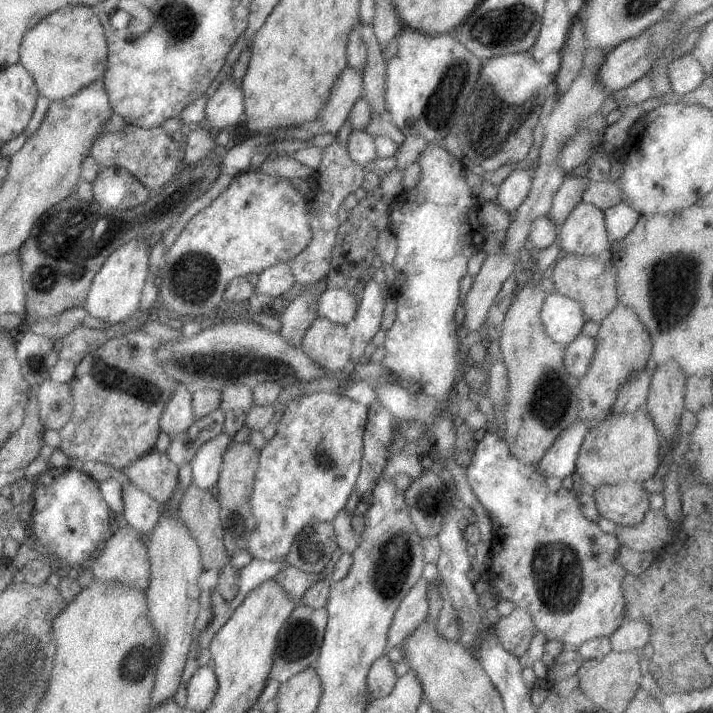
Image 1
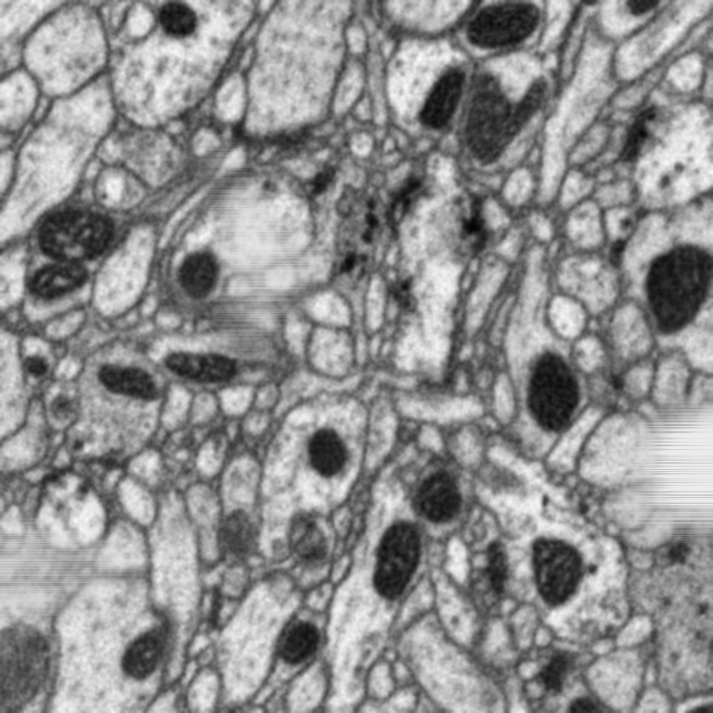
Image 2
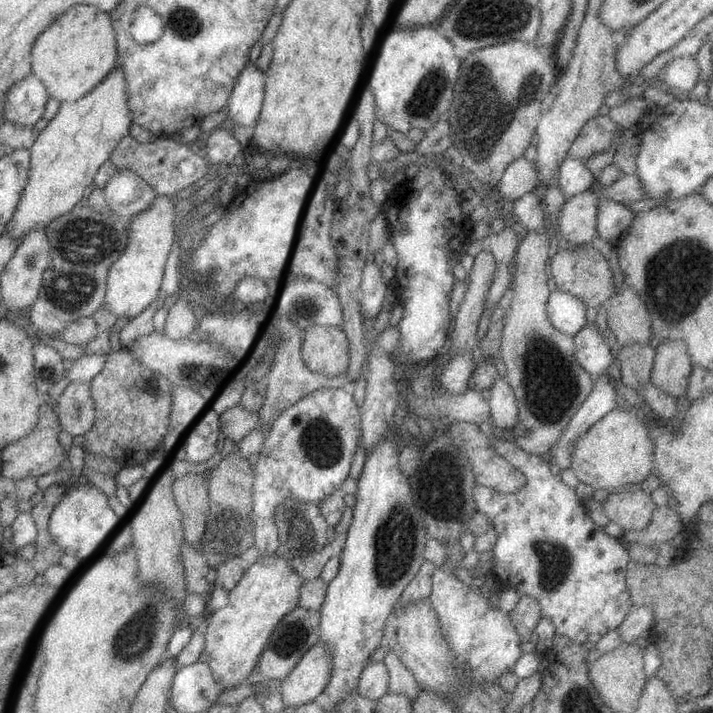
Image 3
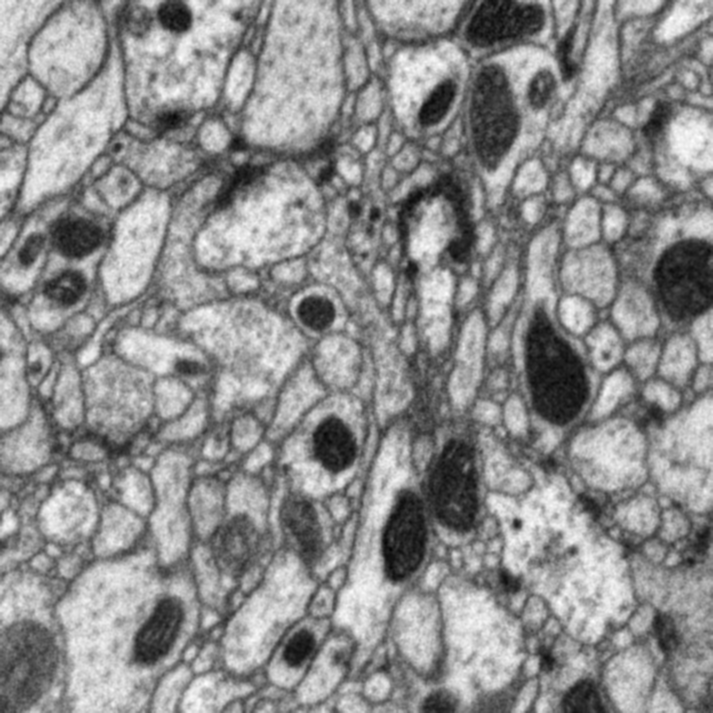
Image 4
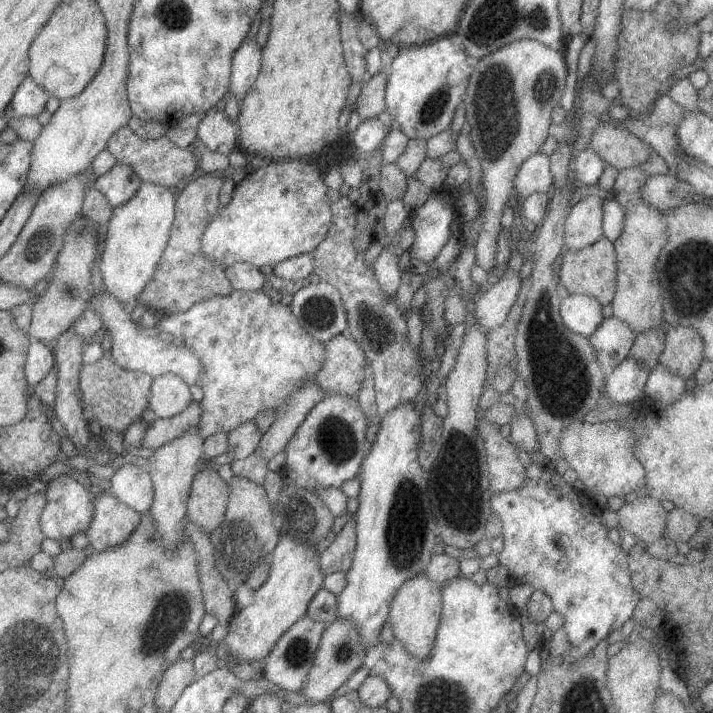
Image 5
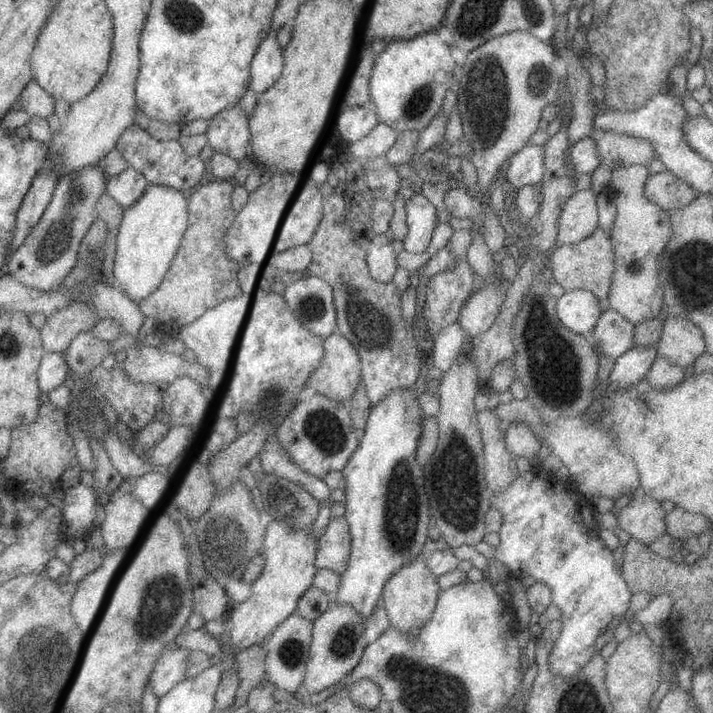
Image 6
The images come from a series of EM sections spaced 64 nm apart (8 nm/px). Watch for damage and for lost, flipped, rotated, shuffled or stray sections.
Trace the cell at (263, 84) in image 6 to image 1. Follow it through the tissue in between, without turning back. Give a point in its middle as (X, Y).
(224, 111)

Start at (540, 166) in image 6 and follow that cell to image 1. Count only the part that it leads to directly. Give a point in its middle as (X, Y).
(513, 192)

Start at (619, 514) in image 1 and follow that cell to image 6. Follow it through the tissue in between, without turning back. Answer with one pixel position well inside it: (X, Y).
(644, 519)

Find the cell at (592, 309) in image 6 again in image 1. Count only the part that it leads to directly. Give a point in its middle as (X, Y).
(564, 320)

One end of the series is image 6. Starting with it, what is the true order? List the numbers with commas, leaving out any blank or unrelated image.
6, 5, 4, 3, 2, 1

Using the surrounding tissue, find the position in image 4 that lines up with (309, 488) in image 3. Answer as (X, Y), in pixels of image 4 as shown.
(318, 493)

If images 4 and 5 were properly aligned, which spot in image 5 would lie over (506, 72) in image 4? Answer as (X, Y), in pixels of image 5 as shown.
(506, 72)

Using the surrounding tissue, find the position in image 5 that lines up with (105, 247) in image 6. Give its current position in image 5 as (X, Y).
(94, 242)

